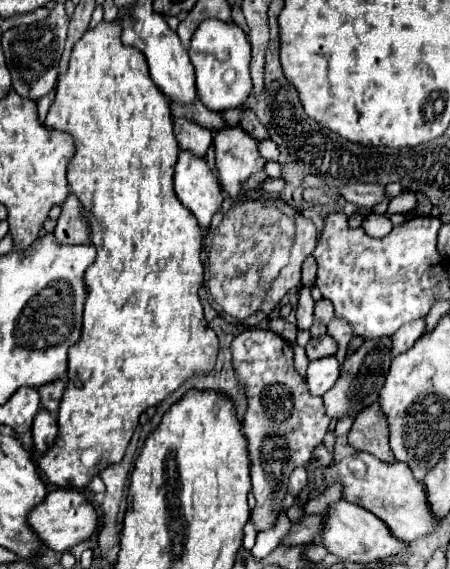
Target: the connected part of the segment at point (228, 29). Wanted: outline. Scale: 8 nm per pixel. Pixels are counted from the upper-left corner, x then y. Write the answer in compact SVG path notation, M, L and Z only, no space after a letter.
M208 20L196 28L190 46L190 60L196 70L196 90L202 104L214 112L226 108L240 108L252 92L250 80L250 42L240 26L234 22Z

